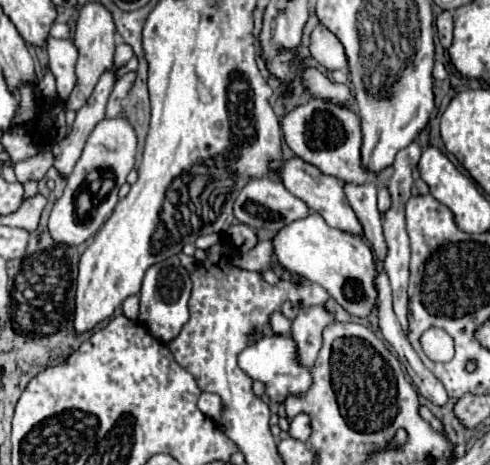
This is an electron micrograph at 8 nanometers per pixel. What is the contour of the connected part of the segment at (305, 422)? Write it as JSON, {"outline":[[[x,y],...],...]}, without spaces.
{"outline":[[[300,413],[300,415],[296,415],[292,421],[290,421],[290,437],[294,437],[294,439],[300,439],[300,441],[308,441],[310,439],[310,419],[308,419],[308,415],[304,415],[304,413]]]}

